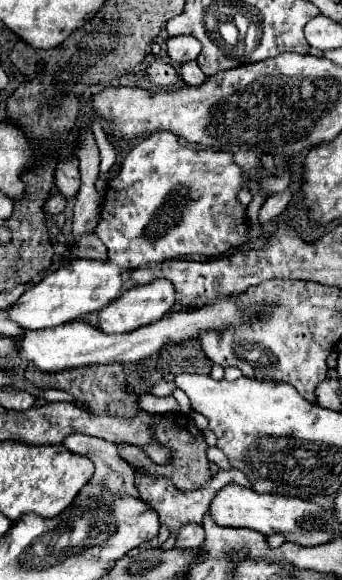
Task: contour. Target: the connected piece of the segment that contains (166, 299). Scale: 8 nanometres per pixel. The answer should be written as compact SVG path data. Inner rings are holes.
M158 279L144 287L134 287L134 289L124 291L116 301L112 301L104 309L100 309L98 311L98 327L104 329L106 333L134 331L138 327L144 327L144 325L150 325L150 323L162 319L166 313L170 313L174 309L174 303L176 303L176 293L174 293L172 283L166 279Z

